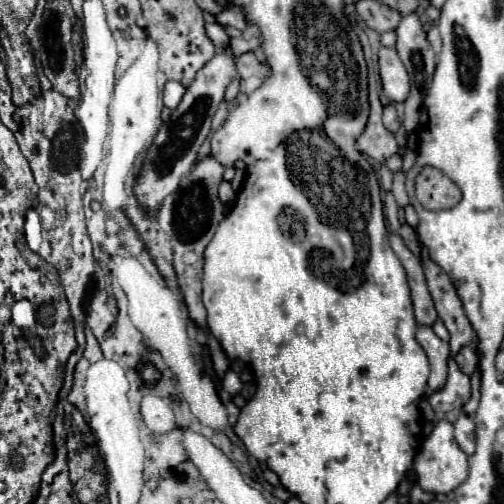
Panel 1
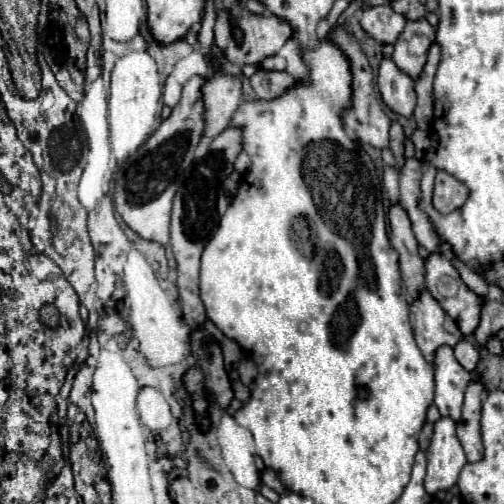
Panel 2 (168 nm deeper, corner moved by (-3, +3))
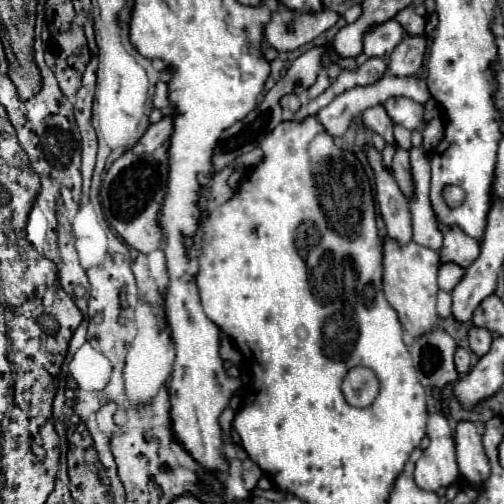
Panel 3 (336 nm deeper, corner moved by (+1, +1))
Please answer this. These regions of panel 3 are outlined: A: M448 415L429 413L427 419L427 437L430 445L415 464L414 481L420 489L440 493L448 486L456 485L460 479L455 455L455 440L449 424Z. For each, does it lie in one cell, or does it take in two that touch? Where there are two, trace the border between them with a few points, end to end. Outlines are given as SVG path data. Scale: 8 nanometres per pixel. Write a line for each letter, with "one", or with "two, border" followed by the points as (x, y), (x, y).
A: one

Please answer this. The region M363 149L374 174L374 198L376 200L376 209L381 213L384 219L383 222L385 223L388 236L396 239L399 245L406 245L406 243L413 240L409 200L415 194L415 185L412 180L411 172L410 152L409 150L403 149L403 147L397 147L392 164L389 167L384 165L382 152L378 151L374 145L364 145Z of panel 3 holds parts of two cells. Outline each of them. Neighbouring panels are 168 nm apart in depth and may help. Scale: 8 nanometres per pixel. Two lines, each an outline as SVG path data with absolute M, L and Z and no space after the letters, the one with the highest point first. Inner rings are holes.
M372 144L364 145L363 149L374 174L376 209L384 219L388 236L396 239L399 245L406 245L413 240L409 199L398 188L392 168L384 165L382 152Z
M397 147L390 168L398 182L398 188L406 196L406 199L410 200L415 194L415 185L412 180L409 150Z

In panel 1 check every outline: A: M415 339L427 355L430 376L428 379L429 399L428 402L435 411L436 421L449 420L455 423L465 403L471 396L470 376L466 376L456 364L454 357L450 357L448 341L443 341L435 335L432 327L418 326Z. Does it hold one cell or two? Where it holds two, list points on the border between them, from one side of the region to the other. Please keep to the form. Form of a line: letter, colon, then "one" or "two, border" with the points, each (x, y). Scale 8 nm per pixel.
A: two, border (449, 356), (446, 362), (447, 373), (444, 385), (438, 390), (429, 392)

